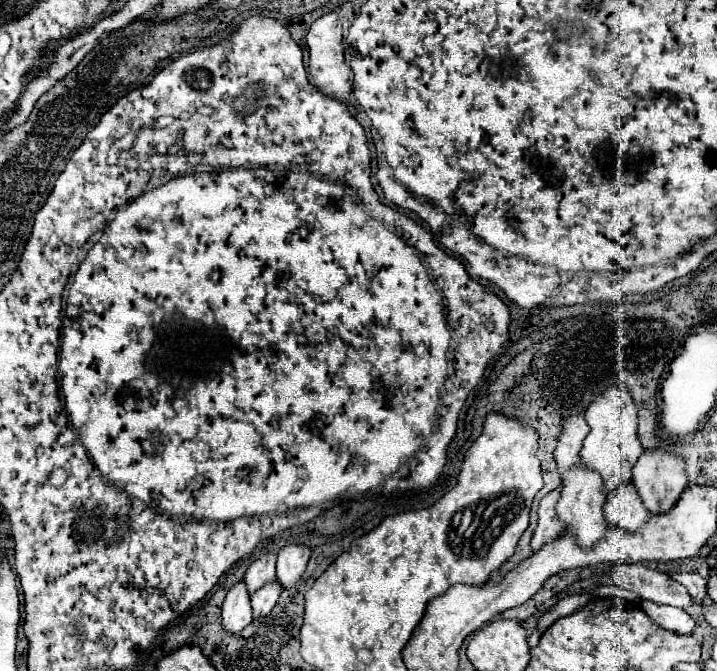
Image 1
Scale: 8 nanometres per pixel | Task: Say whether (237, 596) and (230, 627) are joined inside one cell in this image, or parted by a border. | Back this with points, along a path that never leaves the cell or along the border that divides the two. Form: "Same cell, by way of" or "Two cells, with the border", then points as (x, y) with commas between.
Same cell, by way of (237, 611)

